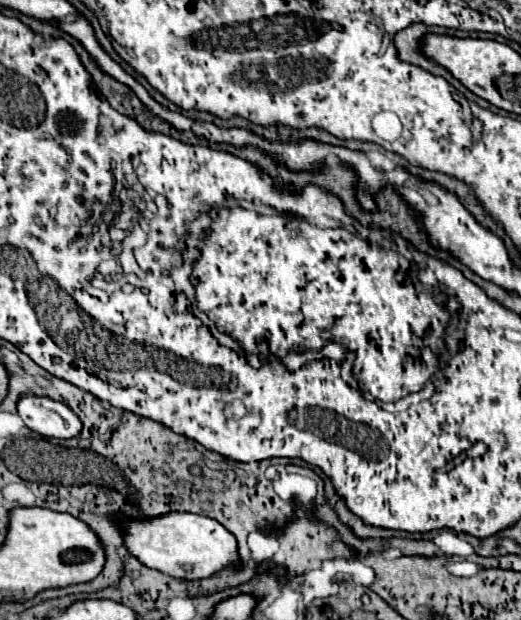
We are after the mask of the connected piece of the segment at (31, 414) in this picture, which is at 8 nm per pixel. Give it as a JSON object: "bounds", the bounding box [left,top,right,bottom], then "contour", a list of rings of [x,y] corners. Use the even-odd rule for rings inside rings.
{"bounds":[18,396,82,440],"contour":[[[24,396],[18,402],[18,414],[24,424],[40,436],[68,440],[82,432],[80,418],[66,404],[50,398]]]}

